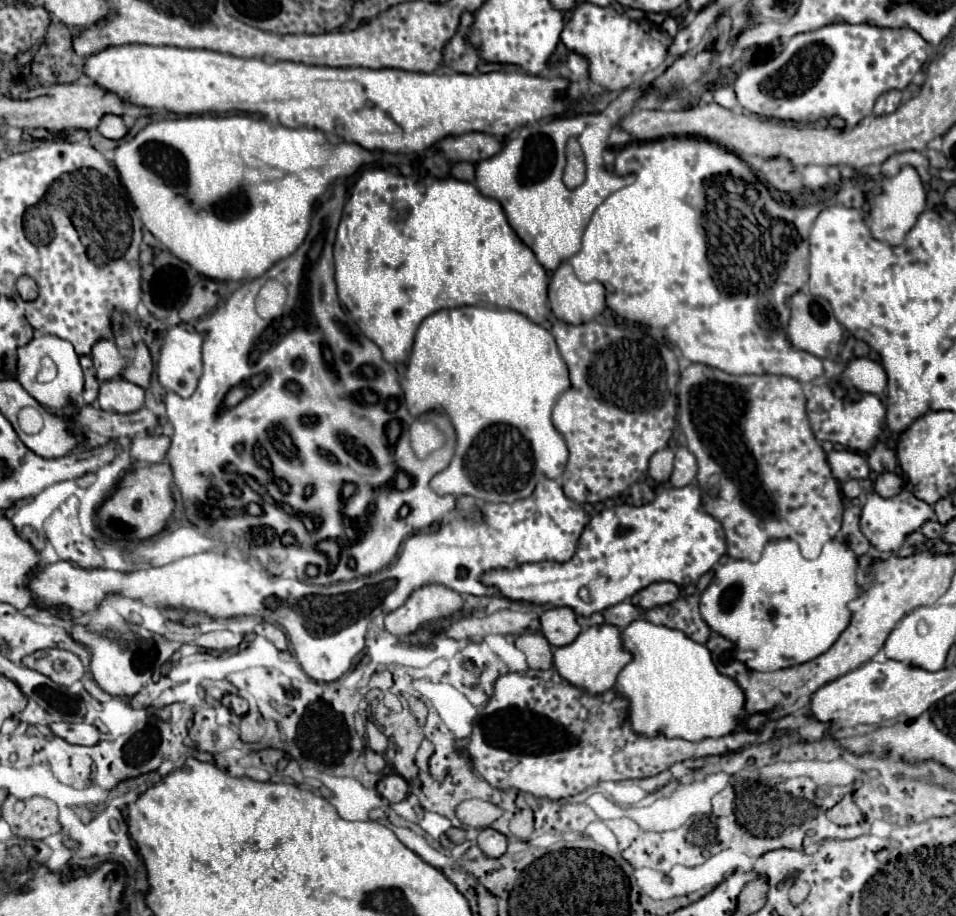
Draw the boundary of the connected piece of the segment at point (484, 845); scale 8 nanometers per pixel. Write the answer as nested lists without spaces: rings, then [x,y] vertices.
[[[483,828],[477,836],[477,844],[483,850],[485,856],[489,858],[499,858],[507,850],[507,836],[493,830],[493,828]]]

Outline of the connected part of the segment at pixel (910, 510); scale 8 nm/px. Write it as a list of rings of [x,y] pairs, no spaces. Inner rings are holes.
[[[903,488],[899,494],[891,498],[881,498],[877,492],[869,492],[861,510],[861,532],[867,536],[875,550],[879,550],[881,554],[893,554],[903,546],[909,534],[921,532],[923,524],[929,520],[935,520],[933,506],[919,500],[911,492],[911,488]]]

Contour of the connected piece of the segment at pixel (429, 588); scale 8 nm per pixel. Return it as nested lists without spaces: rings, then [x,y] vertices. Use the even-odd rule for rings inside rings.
[[[425,584],[417,588],[403,606],[385,614],[385,628],[395,634],[411,634],[419,626],[451,616],[463,608],[463,596],[443,584]]]

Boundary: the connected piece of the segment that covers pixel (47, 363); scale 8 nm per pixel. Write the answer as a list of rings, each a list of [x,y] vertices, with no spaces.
[[[41,360],[41,370],[37,374],[37,382],[51,382],[55,378],[55,364],[51,360]]]

